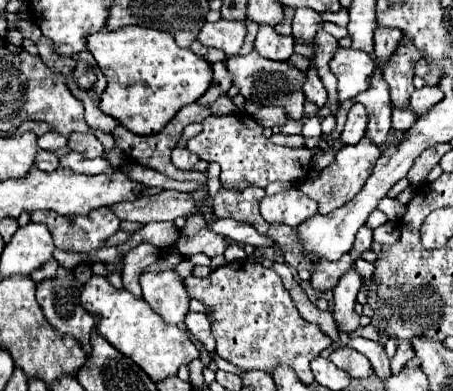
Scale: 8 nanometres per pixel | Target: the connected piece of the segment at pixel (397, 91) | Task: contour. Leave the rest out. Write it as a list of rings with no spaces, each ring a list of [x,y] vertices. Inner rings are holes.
[[[403,37],[391,59],[383,69],[383,77],[391,87],[391,103],[393,107],[405,109],[409,107],[409,97],[413,93],[413,75],[415,75],[415,61],[421,59],[423,53],[415,49],[411,37]]]

